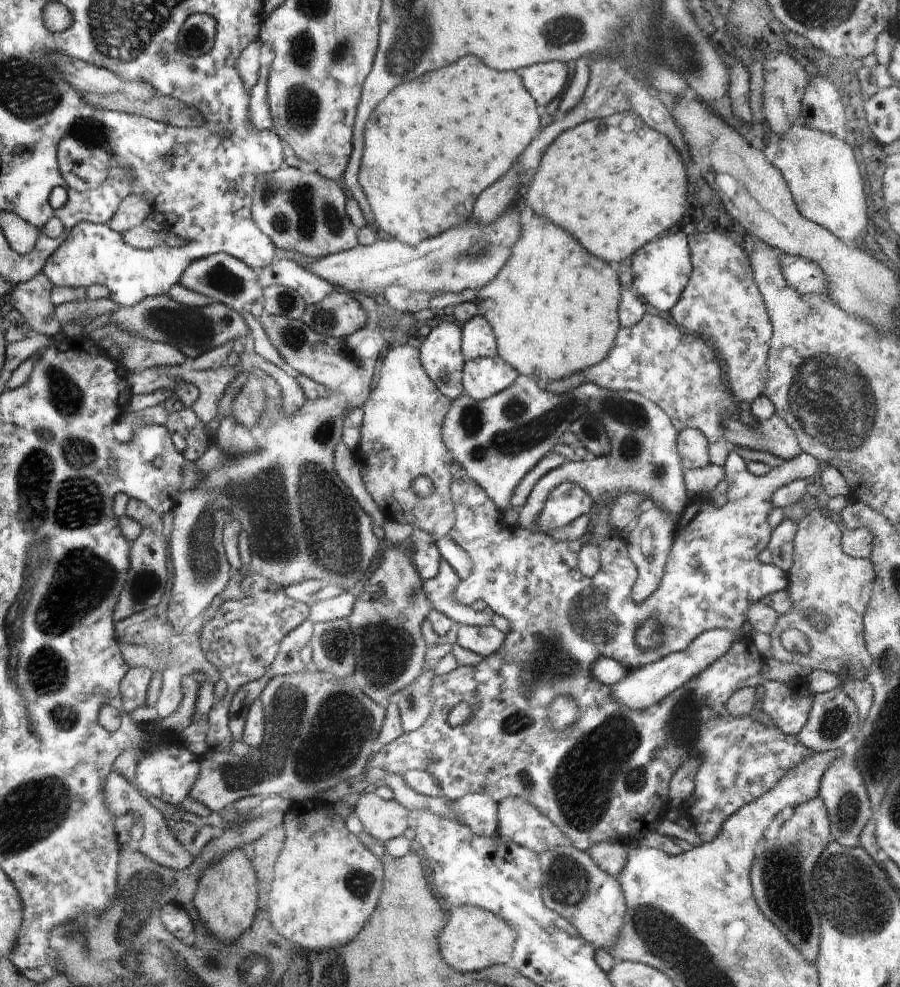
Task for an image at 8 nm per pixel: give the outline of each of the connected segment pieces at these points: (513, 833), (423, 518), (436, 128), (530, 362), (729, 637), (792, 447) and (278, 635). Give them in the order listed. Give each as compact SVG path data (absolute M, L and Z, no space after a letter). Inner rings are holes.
M508 797L498 803L497 834L512 839L516 844L543 853L554 847L573 844L559 826L544 813L518 797Z
M416 341L390 348L378 378L370 398L361 406L363 421L355 463L386 521L425 530L436 542L448 535L455 523L451 482L456 464L442 438L443 420L451 400L428 378ZM416 476L428 476L434 482L430 496L414 494L412 481Z
M466 55L456 62L449 64L442 70L432 71L410 82L402 83L392 92L388 93L383 102L370 114L365 124L365 147L358 173L360 186L368 199L376 230L383 230L397 241L415 245L425 238L435 237L452 227L462 225L470 220L473 215L473 206L478 195L494 184L503 174L506 174L516 162L531 140L540 132L540 113L534 97L526 90L521 76L516 71L499 71L486 66L482 60L474 55Z
M532 215L528 223L522 224L520 238L512 247L511 257L498 271L498 274L476 292L474 303L477 306L477 314L483 316L490 324L497 342L497 354L506 362L509 362L520 375L532 377L541 385L552 380L570 378L576 372L584 372L588 367L602 362L610 349L614 346L617 330L621 327L619 323L619 302L624 287L620 285L616 267L603 261L601 258L591 255L575 238L572 238L563 228L556 226L544 217Z
M716 629L699 634L684 650L669 654L660 660L646 666L631 669L627 675L611 686L611 695L615 701L622 703L630 710L646 710L658 704L665 696L698 676L715 660L724 656L736 637L742 636L743 631L727 631Z
M776 414L758 420L755 425L729 419L725 426L725 437L733 446L768 452L785 461L793 459L802 451L795 432Z
M245 573L240 586L244 592L242 599L225 600L199 636L204 656L216 666L221 679L227 684L224 698L215 702L208 713L206 742L210 752L230 750L234 742L229 729L229 707L236 690L263 677L276 658L282 639L309 618L310 605L290 599L284 588L261 574Z

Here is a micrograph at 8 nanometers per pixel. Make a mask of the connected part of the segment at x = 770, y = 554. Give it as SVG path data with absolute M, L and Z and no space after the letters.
M784 519L773 528L768 546L758 554L758 559L788 573L793 565L793 540L796 531L796 522L792 519Z

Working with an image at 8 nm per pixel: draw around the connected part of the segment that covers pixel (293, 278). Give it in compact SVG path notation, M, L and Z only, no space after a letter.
M277 258L270 266L258 270L258 280L263 288L270 285L282 285L296 289L307 305L324 300L337 288L327 280L314 276L306 268L298 266L288 259Z

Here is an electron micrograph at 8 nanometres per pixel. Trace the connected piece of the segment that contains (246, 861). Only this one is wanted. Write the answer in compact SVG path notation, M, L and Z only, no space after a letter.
M235 848L202 873L193 896L193 906L199 912L207 933L210 932L209 936L235 941L252 926L258 899L257 876L252 863L243 849Z

